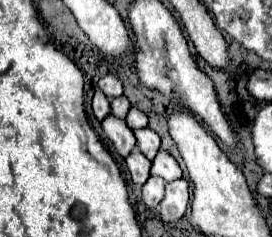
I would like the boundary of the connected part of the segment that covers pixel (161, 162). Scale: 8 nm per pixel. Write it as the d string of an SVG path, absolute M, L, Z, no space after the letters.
M161 150L153 160L151 176L161 176L165 182L173 182L173 180L181 178L181 168L179 168L179 164L175 162L175 158L171 154Z

